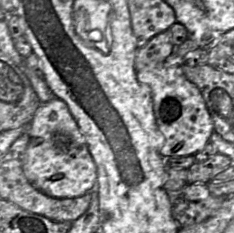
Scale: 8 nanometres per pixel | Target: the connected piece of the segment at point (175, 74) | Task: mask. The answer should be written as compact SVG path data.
M182 61L165 62L137 71L140 83L149 86L157 128L160 132L159 153L163 158L194 155L210 142L213 121L200 90L188 81L180 66Z

